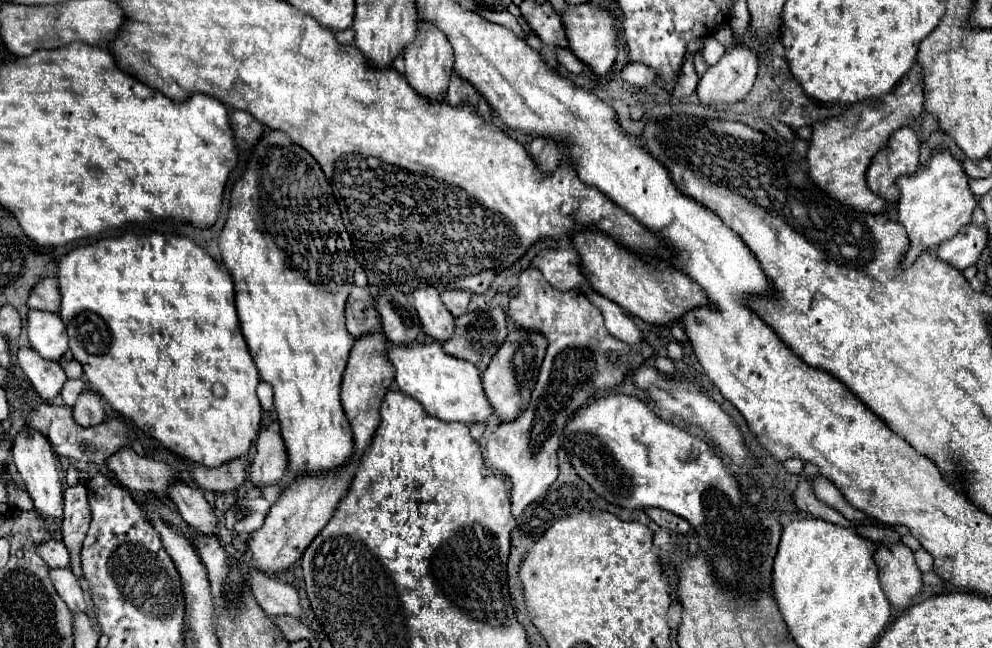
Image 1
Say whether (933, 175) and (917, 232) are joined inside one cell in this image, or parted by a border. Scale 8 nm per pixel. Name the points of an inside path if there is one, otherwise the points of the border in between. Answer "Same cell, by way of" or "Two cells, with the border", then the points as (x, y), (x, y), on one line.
Same cell, by way of (920, 204)

